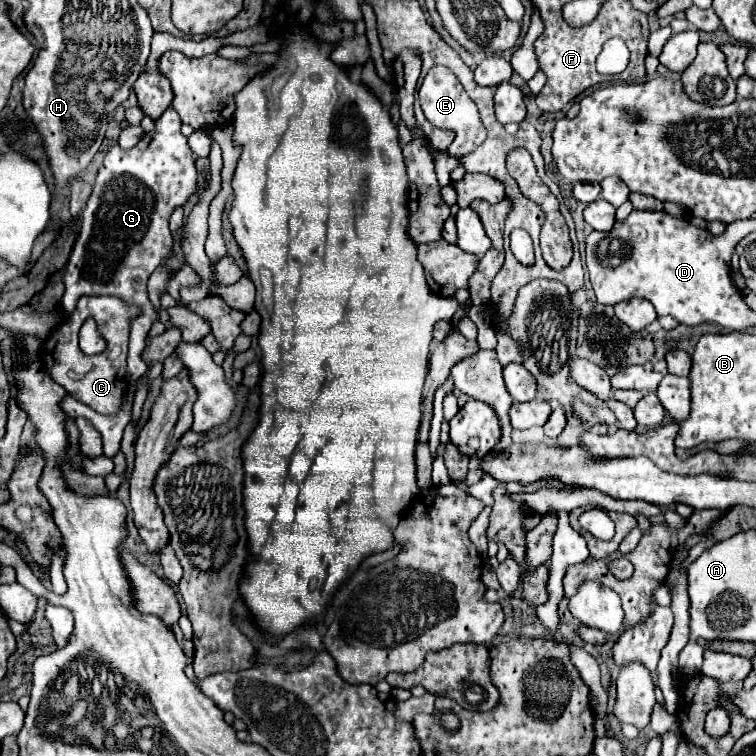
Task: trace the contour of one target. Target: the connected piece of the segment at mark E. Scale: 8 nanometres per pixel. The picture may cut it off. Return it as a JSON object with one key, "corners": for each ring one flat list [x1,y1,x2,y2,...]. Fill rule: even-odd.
{"corners":[[433,66,429,70,429,74,421,82,419,100,421,100,421,108,425,112,425,118,433,126,455,132,455,140,447,150,451,156,465,156,465,154,473,152,487,138,487,130,485,130,485,126,483,126,483,122,479,118,477,106,467,96,467,92,461,88,461,82,457,80,457,76,453,76,453,72,449,68]]}

